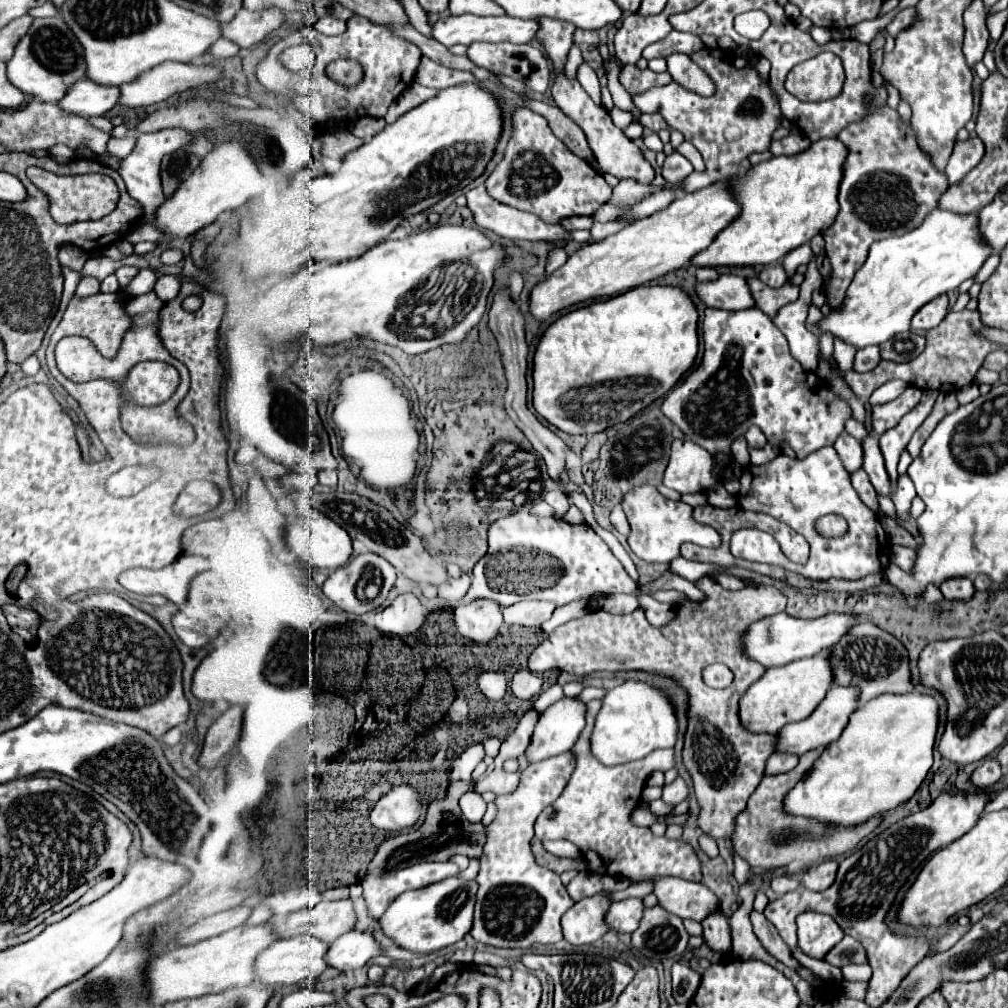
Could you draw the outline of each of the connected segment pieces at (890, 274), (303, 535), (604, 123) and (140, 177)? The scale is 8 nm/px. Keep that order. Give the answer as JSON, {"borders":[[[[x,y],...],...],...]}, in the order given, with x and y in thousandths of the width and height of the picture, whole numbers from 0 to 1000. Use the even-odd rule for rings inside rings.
{"borders":[[[[926,207],[908,229],[894,233],[894,235],[882,235],[876,239],[868,239],[862,247],[860,259],[848,271],[838,291],[836,301],[824,307],[822,313],[816,313],[814,318],[811,320],[813,328],[824,330],[828,336],[834,336],[836,340],[848,346],[856,346],[862,342],[874,342],[894,328],[904,328],[904,316],[918,301],[922,301],[924,297],[936,291],[949,287],[957,277],[967,275],[975,259],[983,253],[983,245],[979,245],[971,237],[971,231],[967,227],[969,227],[967,213],[947,213],[943,209]]],[[[309,507],[301,515],[285,521],[283,537],[289,547],[293,547],[301,557],[313,561],[314,564],[332,566],[332,564],[344,561],[346,555],[350,553],[350,541],[348,541],[348,533],[344,531],[344,527],[340,523],[336,523],[334,519],[330,519],[328,515],[324,515],[316,507]]],[[[553,74],[551,82],[547,86],[547,92],[549,92],[549,98],[551,98],[553,106],[578,128],[578,132],[582,136],[582,142],[584,142],[590,158],[594,160],[598,172],[606,172],[612,178],[616,178],[616,176],[630,176],[636,182],[646,182],[648,180],[650,168],[640,158],[638,150],[630,144],[628,138],[624,138],[616,128],[612,128],[608,124],[602,108],[598,104],[590,104],[590,100],[578,90],[574,80],[570,80],[570,78],[564,80],[559,74]]],[[[162,128],[162,130],[154,130],[154,132],[140,132],[136,138],[134,148],[130,150],[130,154],[126,154],[124,158],[120,158],[118,162],[118,174],[122,176],[126,189],[132,197],[136,197],[142,203],[142,215],[140,221],[148,221],[150,213],[160,205],[160,201],[164,199],[162,193],[159,167],[160,160],[166,152],[176,150],[178,146],[186,144],[189,140],[189,134],[184,128]]]]}

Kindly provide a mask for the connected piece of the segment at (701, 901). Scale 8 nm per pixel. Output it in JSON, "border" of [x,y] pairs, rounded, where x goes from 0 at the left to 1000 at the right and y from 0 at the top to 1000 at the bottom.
{"border":[[[654,870],[646,872],[646,876],[654,898],[676,912],[695,914],[713,896],[709,886],[697,876],[680,874],[674,870]]]}

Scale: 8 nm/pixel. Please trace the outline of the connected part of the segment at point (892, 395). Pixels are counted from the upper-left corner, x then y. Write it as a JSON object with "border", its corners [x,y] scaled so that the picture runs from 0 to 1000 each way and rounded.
{"border":[[[880,378],[880,380],[876,380],[866,392],[864,392],[864,396],[862,396],[862,400],[864,402],[876,402],[876,400],[882,400],[882,398],[886,398],[886,396],[890,396],[896,388],[898,388],[898,384],[900,384],[900,380],[896,380],[896,378]]]}

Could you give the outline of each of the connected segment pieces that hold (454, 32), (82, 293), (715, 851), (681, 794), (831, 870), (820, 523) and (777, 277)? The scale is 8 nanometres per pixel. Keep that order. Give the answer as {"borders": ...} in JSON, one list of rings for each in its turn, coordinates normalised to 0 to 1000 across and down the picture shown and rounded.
{"borders":[[[[455,15],[455,17],[443,17],[443,19],[436,19],[430,25],[430,37],[439,43],[441,47],[449,47],[449,45],[467,45],[471,41],[485,41],[485,43],[497,43],[497,41],[505,41],[505,43],[527,43],[531,39],[535,31],[535,21],[531,19],[511,19],[505,15],[497,15],[497,17],[475,17],[475,15]]],[[[82,275],[78,285],[75,286],[76,295],[90,295],[100,289],[100,279],[96,275]]],[[[696,828],[693,831],[693,838],[694,841],[702,847],[703,850],[709,851],[713,848],[713,842],[710,834],[701,829],[701,828]]],[[[672,771],[666,779],[660,779],[660,781],[658,781],[658,791],[656,791],[656,793],[658,793],[662,799],[670,801],[670,799],[674,799],[674,797],[682,791],[682,787],[684,787],[684,783],[682,783],[680,775],[678,775],[676,771]]],[[[822,852],[822,854],[816,854],[813,856],[811,860],[803,862],[797,870],[797,878],[805,884],[818,884],[820,880],[824,880],[824,876],[828,874],[828,868],[830,868],[830,862],[832,862],[832,856],[828,852]]],[[[818,511],[816,515],[812,515],[809,523],[813,529],[818,531],[832,531],[840,527],[840,519],[832,511]]],[[[771,261],[771,263],[757,265],[753,271],[753,277],[763,285],[775,285],[781,275],[779,275],[779,267],[775,265],[775,261]]]]}

